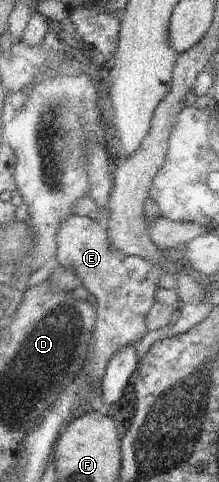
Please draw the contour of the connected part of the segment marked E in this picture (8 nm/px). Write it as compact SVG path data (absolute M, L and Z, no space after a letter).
M77 214L59 224L56 245L58 250L54 261L72 270L82 286L91 293L91 300L95 304L97 317L86 360L86 378L94 380L92 385L99 388L111 357L119 349L137 343L148 332L146 317L156 302L154 295L159 288L156 284L159 276L169 271L179 274L188 269L165 259L155 264L139 256L127 256L123 251L111 248L104 223Z

